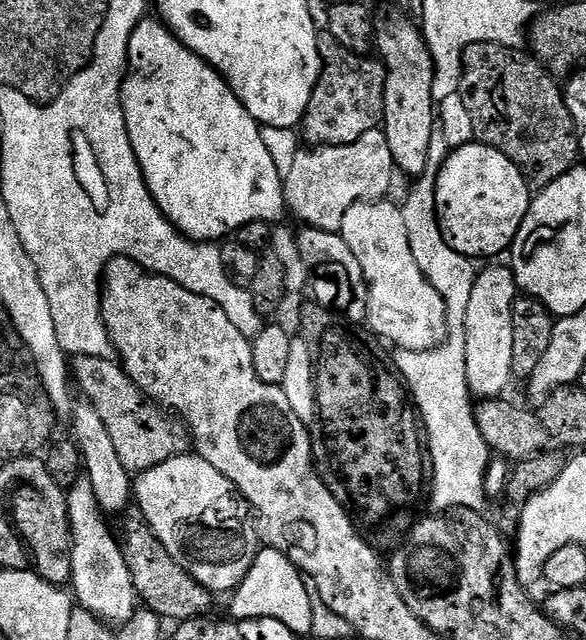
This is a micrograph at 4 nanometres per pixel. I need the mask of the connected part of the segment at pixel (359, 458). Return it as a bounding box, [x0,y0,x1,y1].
[318,130,490,550]

